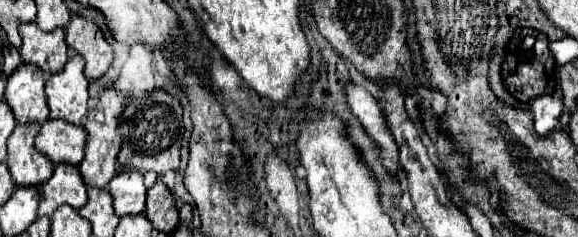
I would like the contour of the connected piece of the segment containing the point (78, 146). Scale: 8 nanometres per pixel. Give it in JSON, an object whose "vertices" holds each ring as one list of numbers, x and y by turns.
{"vertices":[[48,119,36,135,36,147,52,159,52,163,80,165,84,159,84,145,88,131,82,125,64,123,62,119]]}

